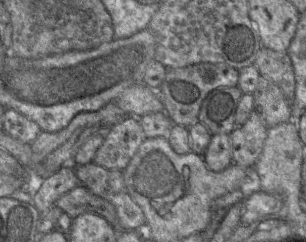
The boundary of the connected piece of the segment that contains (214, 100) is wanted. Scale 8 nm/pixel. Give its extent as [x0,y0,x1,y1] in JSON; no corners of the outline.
[198,86,243,134]

